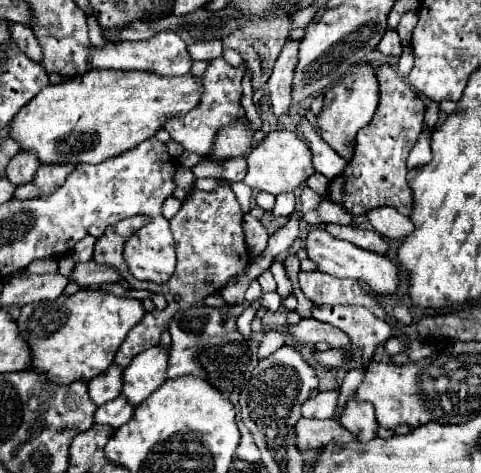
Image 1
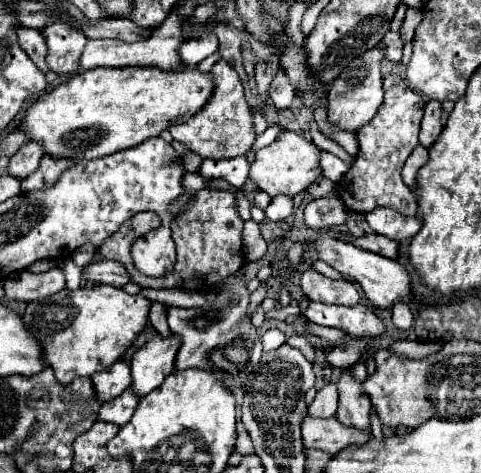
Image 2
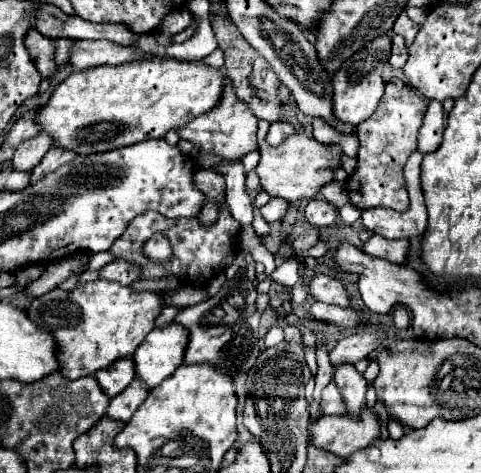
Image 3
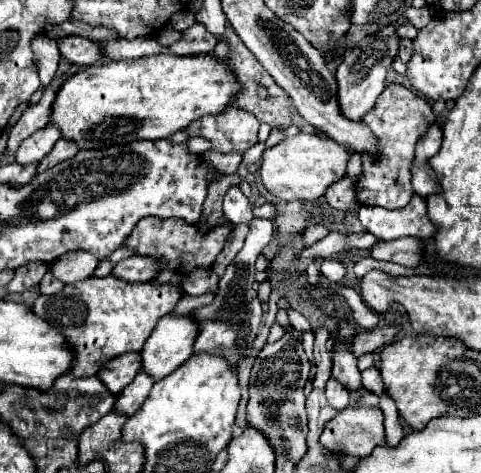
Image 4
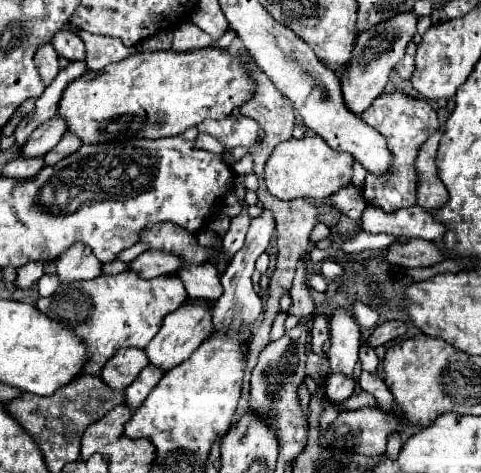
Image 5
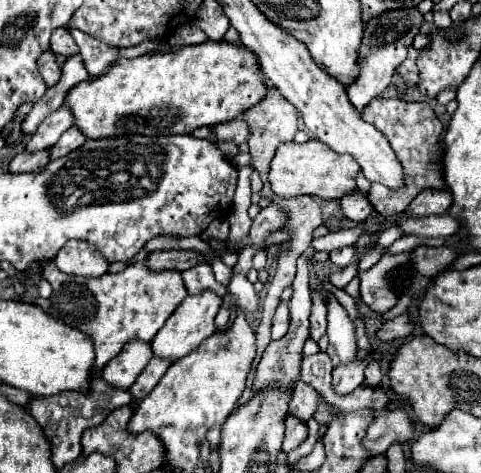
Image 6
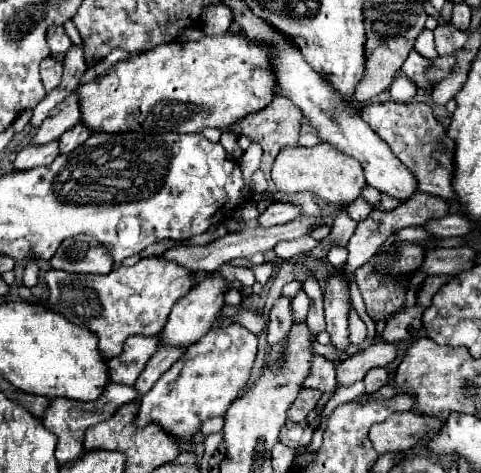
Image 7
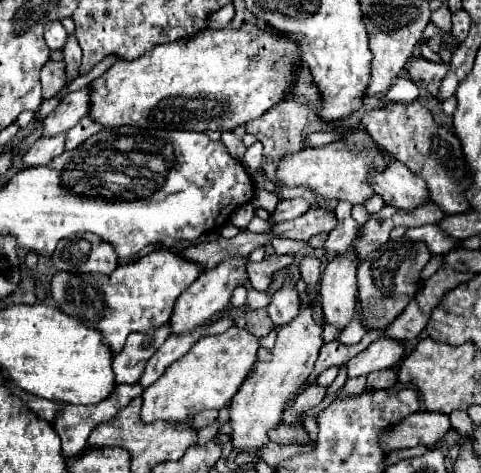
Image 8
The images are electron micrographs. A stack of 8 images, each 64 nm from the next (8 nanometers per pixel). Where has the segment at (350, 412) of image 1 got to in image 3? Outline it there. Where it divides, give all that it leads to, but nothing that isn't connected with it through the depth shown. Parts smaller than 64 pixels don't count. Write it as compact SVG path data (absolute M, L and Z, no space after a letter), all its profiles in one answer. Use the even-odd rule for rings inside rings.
M340 364L334 372L334 382L342 394L342 400L346 404L346 412L354 418L360 416L362 408L366 408L366 388L368 382L362 374L356 372L352 364Z

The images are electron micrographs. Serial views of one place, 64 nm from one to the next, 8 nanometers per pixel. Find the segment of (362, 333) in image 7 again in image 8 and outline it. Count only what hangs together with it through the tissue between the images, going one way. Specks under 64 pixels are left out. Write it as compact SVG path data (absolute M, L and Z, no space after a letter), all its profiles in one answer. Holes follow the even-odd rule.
M354 318L348 324L348 328L344 328L344 332L340 334L340 342L342 344L356 344L356 342L362 340L362 336L364 336L364 326L360 324L358 318Z

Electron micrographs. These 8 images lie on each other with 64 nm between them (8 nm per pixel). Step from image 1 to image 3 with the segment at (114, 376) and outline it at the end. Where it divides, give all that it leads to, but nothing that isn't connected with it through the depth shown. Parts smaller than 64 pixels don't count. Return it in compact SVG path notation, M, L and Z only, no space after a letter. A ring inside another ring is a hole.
M132 356L130 358L122 358L116 360L116 364L100 370L94 374L94 378L98 380L102 392L108 398L114 398L116 394L120 394L132 380L134 380L134 372L132 372Z

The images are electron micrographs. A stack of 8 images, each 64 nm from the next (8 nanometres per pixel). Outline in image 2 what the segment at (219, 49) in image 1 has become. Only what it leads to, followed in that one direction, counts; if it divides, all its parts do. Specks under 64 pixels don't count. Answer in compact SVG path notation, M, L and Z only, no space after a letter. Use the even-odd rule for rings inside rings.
M202 36L200 40L186 40L182 56L184 56L186 66L196 66L198 62L202 62L214 52L218 52L216 36Z

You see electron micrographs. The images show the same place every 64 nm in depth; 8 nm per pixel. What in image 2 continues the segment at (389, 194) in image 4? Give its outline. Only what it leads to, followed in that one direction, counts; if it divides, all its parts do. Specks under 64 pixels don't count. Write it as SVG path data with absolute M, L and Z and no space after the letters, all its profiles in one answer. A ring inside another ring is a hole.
M394 74L384 76L384 102L378 108L376 116L364 128L360 128L360 132L356 132L360 144L358 154L354 156L350 170L336 184L336 192L348 210L366 214L374 208L386 206L404 216L416 214L416 196L412 194L412 190L408 190L400 172L404 160L418 146L422 114L424 114L422 96L414 88L410 88L406 80Z

